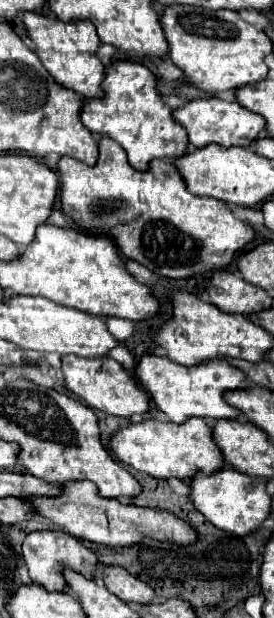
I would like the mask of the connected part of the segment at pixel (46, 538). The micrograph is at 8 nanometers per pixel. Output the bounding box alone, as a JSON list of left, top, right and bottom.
[23,531,97,591]

